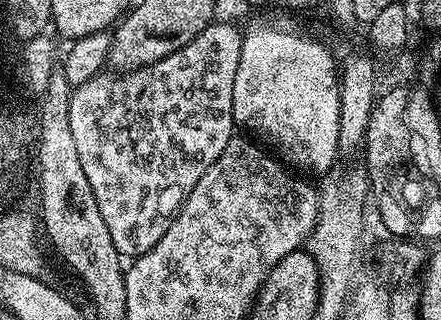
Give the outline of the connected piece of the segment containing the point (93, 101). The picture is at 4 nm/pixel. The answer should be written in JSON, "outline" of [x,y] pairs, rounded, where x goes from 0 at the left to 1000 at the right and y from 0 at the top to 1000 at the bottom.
{"outline":[[[483,66],[431,138],[349,200],[320,219],[229,225],[166,278],[156,313],[161,422],[243,722],[283,809],[317,806],[367,750],[376,713],[440,600],[440,575],[458,563],[467,525],[503,488],[503,463],[531,428],[531,238],[540,188],[549,188],[553,122],[546,97],[499,66]]]}

